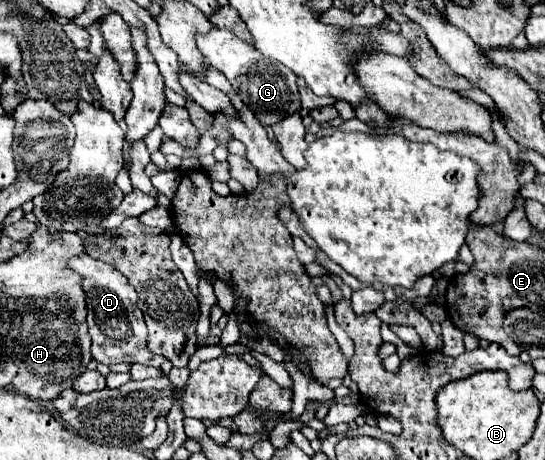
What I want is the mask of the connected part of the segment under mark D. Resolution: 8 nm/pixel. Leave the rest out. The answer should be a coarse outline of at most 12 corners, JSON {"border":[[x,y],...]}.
{"border":[[80,253],[92,359],[171,363],[148,351],[138,295],[112,265]]}

